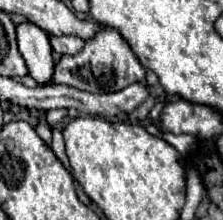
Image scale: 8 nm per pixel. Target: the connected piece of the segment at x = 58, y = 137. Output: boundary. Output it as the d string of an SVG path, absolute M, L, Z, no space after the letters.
M52 130L52 144L51 148L54 152L54 154L59 158L59 160L62 162L64 167L72 173L72 169L69 164L69 160L67 158L67 155L65 153L65 143L62 133L59 130Z

